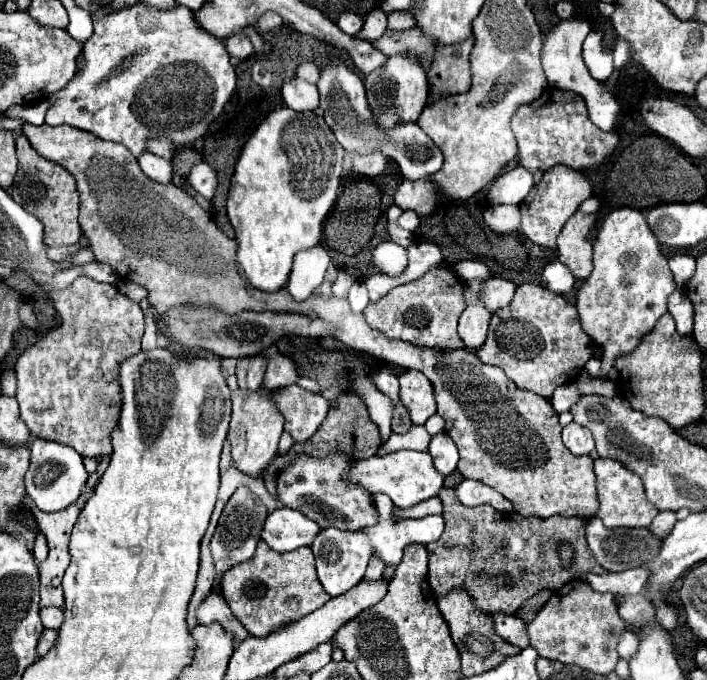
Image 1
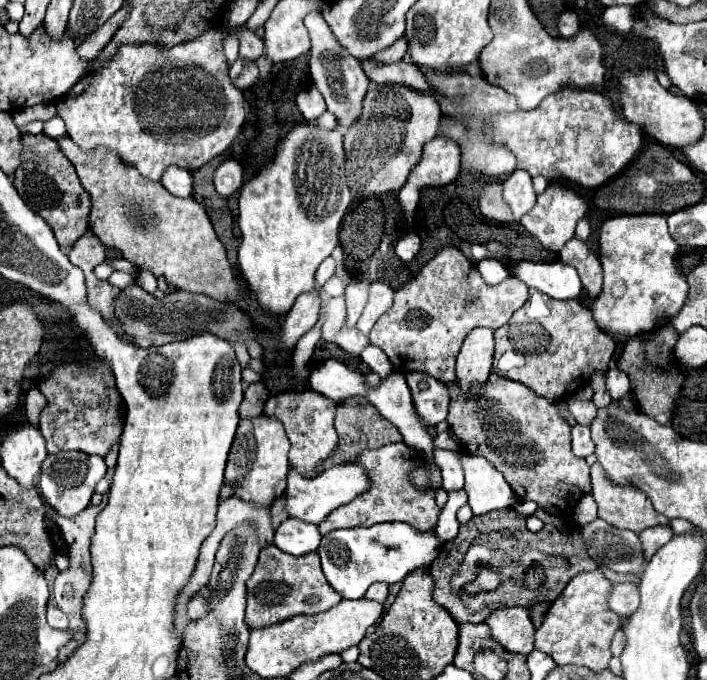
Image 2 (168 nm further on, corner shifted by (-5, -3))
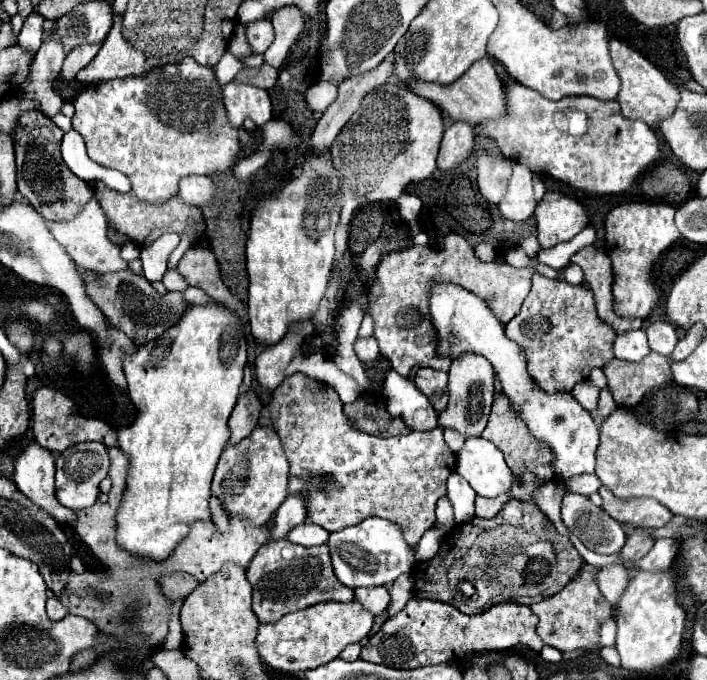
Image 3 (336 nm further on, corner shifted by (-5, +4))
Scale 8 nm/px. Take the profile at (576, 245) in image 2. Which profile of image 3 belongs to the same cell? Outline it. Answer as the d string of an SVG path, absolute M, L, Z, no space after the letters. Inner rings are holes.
M586 246L584 250L572 254L572 262L582 268L584 280L588 282L588 288L594 292L598 318L604 324L612 326L618 334L642 328L640 320L626 320L612 312L612 264L608 254L596 250L594 246Z

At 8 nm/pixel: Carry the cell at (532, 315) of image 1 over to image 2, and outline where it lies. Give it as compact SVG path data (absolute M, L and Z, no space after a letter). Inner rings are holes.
M530 289L528 301L512 319L494 331L494 373L520 381L550 401L568 399L588 385L592 373L608 371L616 341L592 319L592 311L580 299L558 301L538 289Z

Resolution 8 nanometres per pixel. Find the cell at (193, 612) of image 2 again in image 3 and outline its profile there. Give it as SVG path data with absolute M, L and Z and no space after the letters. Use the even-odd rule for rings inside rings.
M174 572L170 576L164 576L160 580L162 584L162 590L164 594L170 598L170 600L186 600L188 594L192 594L192 590L196 590L196 586L200 582L196 582L196 578L192 578L190 574L184 574L184 572Z

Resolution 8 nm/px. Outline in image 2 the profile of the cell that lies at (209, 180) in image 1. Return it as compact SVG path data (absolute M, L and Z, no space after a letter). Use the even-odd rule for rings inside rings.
M234 159L224 161L214 173L214 185L218 195L230 197L234 191L242 187L242 179L244 179L244 167Z

